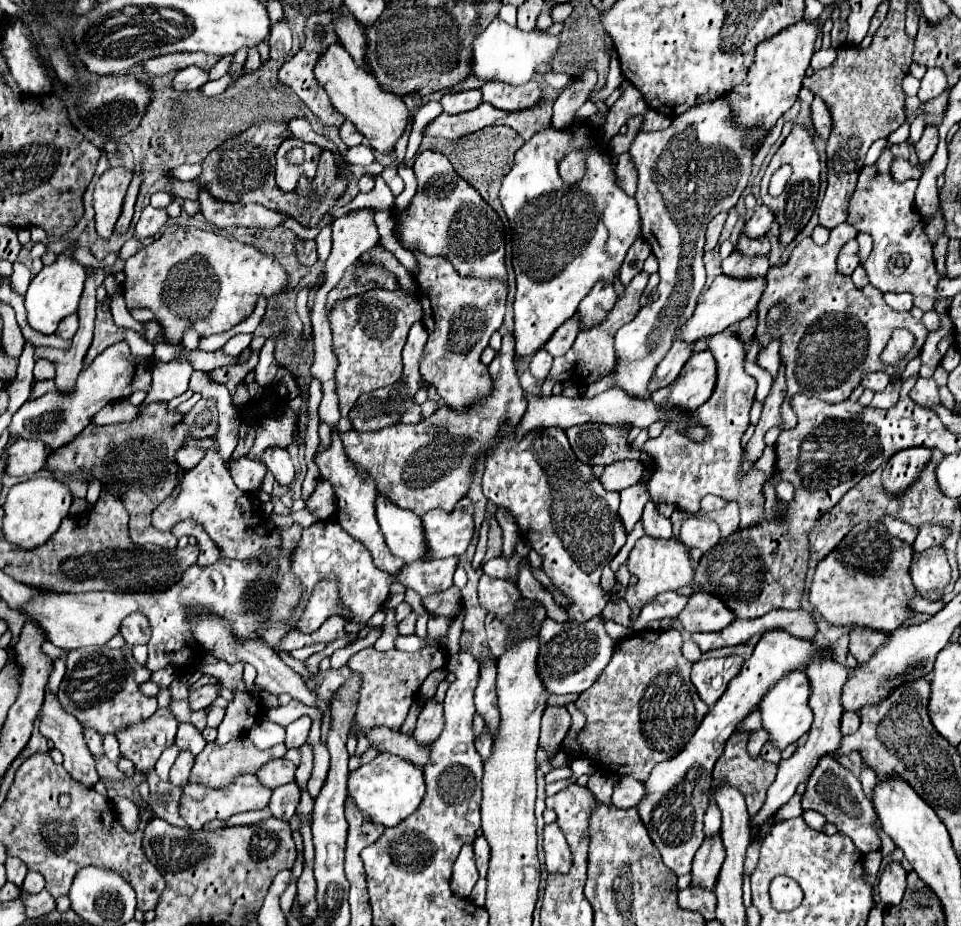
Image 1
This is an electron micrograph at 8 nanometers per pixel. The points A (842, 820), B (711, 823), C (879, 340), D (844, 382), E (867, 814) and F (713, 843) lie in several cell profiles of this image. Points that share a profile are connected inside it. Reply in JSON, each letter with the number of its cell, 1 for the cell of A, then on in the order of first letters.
{"A":1,"B":2,"C":3,"D":3,"E":1,"F":4}

